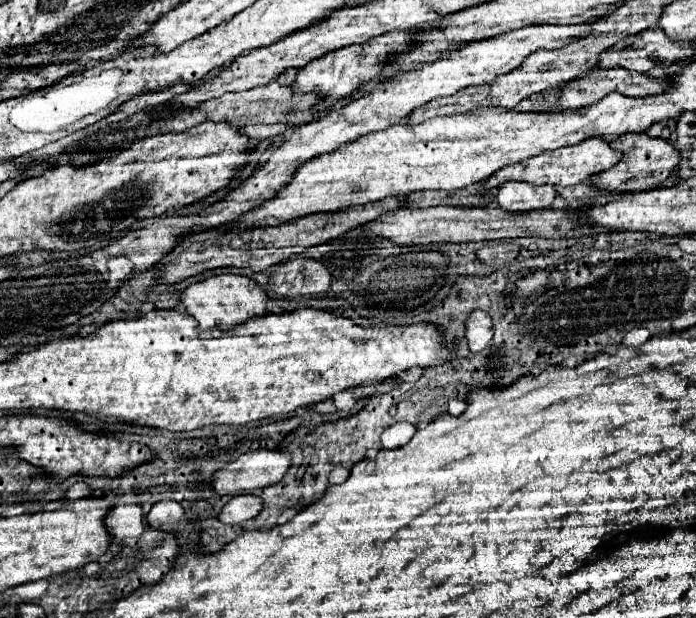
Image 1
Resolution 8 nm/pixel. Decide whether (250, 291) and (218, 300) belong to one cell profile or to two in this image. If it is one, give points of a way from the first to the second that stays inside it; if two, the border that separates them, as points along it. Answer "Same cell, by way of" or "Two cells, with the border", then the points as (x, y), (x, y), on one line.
Same cell, by way of (232, 291)

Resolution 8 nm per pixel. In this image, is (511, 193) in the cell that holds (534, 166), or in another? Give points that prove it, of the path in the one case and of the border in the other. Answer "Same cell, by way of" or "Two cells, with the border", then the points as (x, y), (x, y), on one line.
Two cells, with the border (493, 191), (499, 188), (499, 185), (506, 184), (510, 180), (526, 181), (528, 184), (535, 185), (551, 184), (555, 187)

